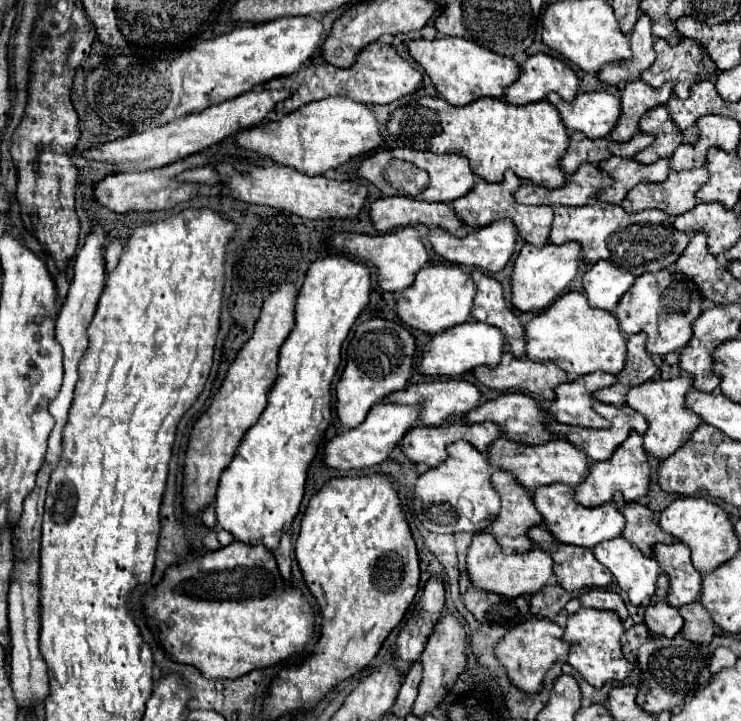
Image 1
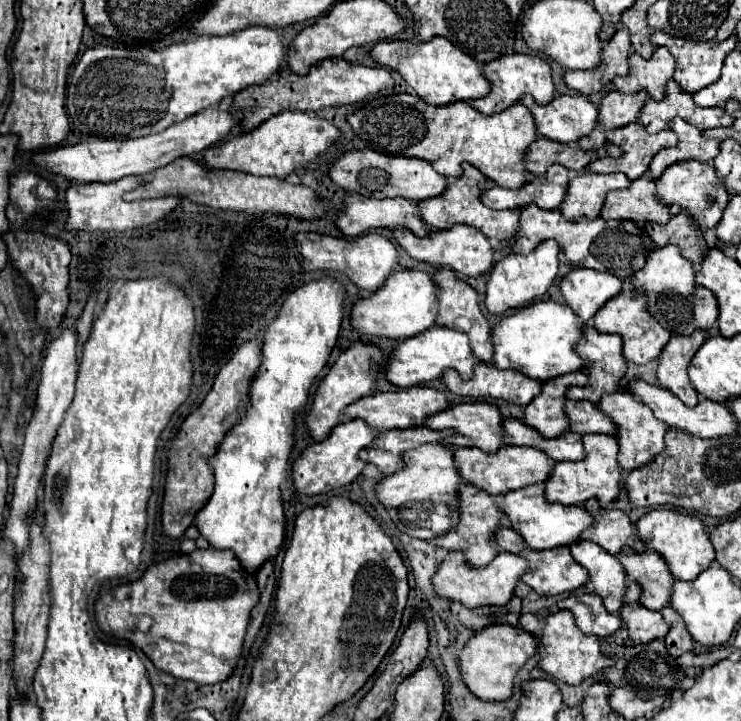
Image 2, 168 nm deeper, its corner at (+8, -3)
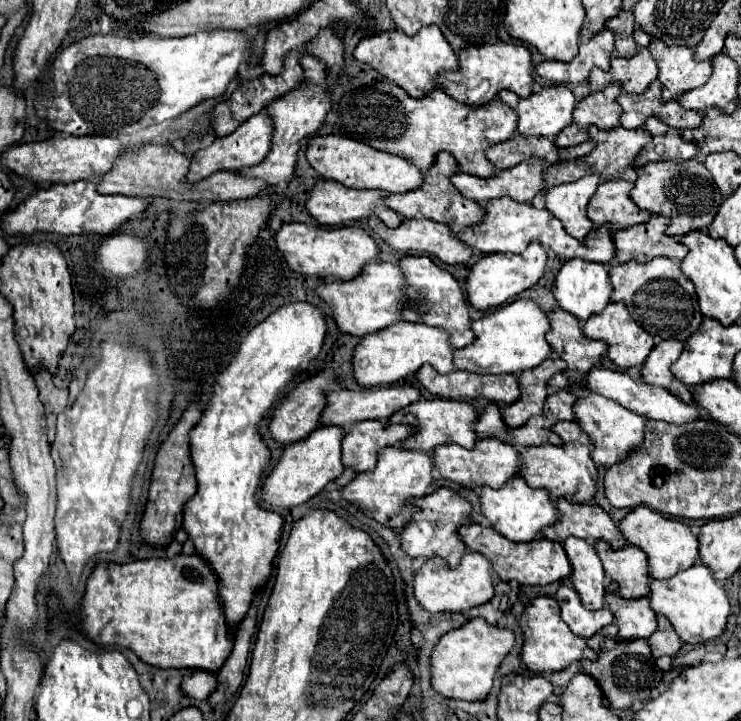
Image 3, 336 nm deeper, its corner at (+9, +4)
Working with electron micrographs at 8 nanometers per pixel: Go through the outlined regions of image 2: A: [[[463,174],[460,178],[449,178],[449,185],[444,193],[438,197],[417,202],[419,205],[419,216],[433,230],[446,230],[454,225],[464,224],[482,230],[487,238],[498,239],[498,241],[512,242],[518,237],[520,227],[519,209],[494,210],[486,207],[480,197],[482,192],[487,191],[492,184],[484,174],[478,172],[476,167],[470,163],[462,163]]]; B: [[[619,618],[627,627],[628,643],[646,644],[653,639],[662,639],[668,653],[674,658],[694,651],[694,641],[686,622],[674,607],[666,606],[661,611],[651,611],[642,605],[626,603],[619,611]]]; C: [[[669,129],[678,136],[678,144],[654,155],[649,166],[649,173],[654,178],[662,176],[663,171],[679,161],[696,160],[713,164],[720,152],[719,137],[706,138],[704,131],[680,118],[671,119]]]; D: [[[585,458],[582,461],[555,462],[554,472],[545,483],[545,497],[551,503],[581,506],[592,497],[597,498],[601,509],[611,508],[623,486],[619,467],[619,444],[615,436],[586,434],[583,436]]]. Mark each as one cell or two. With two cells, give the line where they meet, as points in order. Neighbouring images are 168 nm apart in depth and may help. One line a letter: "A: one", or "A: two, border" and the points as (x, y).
A: one
B: two, border (660, 611), (668, 627), (663, 640)
C: one
D: one

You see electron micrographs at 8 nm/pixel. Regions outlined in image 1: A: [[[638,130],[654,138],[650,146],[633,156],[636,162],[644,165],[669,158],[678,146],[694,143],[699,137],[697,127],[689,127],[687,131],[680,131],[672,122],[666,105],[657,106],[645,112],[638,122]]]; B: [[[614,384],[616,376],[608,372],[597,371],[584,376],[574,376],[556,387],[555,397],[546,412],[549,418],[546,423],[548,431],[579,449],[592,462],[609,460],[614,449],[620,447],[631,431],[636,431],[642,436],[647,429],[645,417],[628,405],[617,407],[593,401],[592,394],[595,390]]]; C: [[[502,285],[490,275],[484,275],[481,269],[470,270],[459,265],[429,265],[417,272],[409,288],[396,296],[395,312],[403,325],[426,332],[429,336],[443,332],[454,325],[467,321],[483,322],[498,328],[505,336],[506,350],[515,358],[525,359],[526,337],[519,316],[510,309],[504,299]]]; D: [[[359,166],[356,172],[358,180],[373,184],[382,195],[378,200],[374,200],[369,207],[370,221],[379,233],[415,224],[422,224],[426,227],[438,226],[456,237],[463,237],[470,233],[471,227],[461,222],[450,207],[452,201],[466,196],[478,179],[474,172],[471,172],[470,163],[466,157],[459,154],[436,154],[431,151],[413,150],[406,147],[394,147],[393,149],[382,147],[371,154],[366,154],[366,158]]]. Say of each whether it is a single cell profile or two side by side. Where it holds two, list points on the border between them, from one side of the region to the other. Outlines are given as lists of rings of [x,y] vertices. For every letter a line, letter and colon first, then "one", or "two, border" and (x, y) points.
A: one
B: two, border (593, 401), (592, 409), (609, 423), (607, 428), (586, 428), (549, 418)
C: two, border (470, 270), (469, 275), (474, 285), (470, 313), (471, 320)
D: two, border (382, 197), (406, 195), (415, 199), (444, 201), (449, 204)

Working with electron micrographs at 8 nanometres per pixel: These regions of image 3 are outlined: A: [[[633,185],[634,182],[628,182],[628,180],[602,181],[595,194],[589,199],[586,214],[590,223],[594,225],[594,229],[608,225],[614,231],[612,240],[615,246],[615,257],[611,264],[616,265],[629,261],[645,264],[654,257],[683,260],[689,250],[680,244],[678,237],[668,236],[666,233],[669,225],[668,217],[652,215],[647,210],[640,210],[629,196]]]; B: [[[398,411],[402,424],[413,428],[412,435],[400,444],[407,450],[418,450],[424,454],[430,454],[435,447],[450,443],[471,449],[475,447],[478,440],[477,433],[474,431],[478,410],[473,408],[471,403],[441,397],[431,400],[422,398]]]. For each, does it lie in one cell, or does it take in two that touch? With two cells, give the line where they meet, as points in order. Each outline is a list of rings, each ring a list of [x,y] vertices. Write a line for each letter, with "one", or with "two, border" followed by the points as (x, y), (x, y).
A: two, border (652, 215), (642, 223), (636, 223), (614, 231)
B: one

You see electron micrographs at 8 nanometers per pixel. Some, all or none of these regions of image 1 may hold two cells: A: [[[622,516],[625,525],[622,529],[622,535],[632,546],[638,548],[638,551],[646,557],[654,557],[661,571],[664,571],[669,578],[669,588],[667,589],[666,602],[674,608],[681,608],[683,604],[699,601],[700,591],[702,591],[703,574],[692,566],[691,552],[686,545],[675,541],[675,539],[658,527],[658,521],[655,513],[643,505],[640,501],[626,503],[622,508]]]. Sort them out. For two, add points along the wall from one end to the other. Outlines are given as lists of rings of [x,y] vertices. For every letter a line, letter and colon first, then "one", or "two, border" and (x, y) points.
A: two, border (675, 541), (671, 543), (657, 542), (651, 548), (653, 556)

